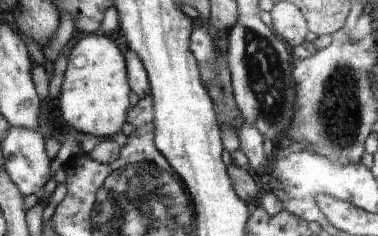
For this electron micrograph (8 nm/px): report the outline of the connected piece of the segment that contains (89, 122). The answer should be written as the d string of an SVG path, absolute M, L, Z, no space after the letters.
M103 33L81 35L72 47L63 79L59 103L61 117L82 134L114 138L127 121L129 111L128 65L121 51Z

